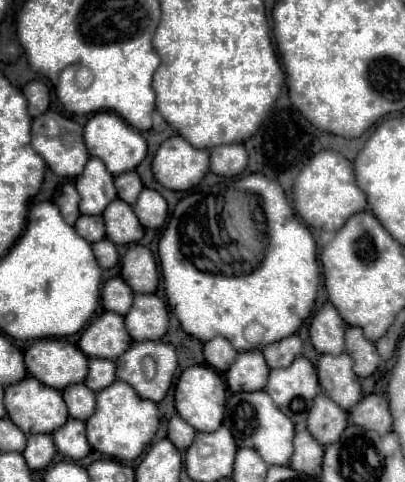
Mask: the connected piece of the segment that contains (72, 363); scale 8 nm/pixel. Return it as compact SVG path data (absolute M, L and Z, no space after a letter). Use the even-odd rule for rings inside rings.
M39 339L25 351L29 375L53 389L83 383L87 377L87 357L65 339Z

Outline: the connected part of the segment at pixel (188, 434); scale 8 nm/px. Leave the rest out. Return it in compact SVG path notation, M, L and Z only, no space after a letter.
M173 415L171 421L169 421L169 441L177 447L177 449L187 449L191 443L193 443L193 437L195 437L195 429L185 423L179 415Z

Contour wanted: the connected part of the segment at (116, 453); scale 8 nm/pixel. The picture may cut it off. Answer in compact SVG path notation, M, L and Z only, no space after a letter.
M115 381L113 385L97 393L97 409L85 425L87 425L87 439L95 451L113 457L117 461L133 461L143 453L143 449L151 443L153 435L157 433L159 427L157 405L153 401L139 399L137 393L133 393L131 385Z

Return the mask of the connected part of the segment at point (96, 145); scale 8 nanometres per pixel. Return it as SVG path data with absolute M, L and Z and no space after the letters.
M109 111L95 113L87 121L83 137L85 137L89 153L93 157L103 159L105 167L113 175L121 175L125 171L133 171L145 159L145 155L147 155L147 141L143 139L143 135L137 129L133 129L127 121L121 121L121 117L117 117L115 113L109 113Z

